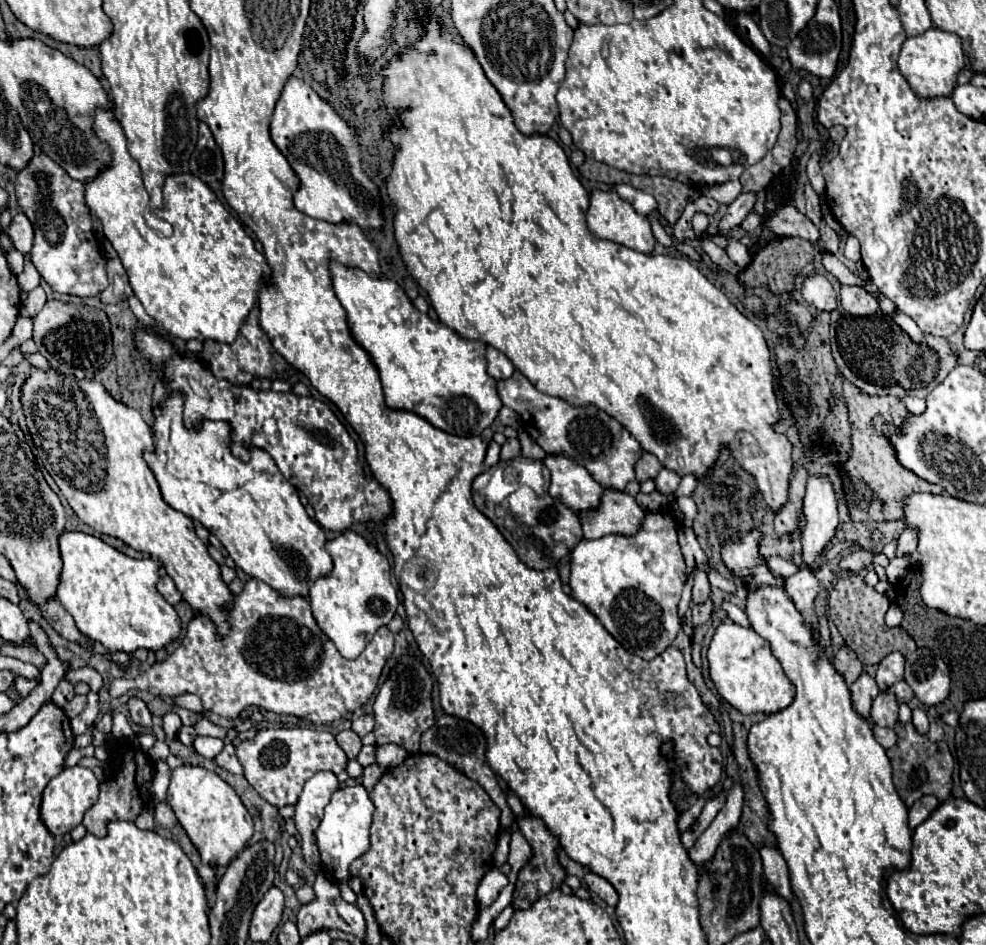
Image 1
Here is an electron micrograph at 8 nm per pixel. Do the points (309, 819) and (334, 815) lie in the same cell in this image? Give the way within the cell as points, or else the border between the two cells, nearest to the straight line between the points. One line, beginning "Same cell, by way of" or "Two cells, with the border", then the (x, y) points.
Two cells, with the border (321, 869), (320, 851), (316, 846), (314, 832), (323, 818), (325, 807), (329, 804), (333, 793), (340, 788)

